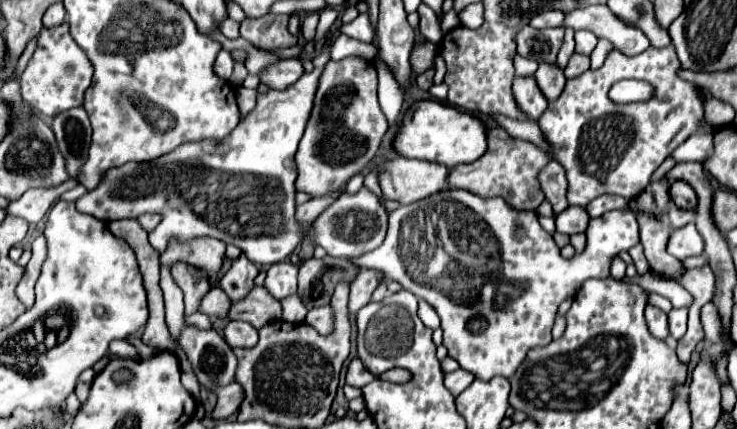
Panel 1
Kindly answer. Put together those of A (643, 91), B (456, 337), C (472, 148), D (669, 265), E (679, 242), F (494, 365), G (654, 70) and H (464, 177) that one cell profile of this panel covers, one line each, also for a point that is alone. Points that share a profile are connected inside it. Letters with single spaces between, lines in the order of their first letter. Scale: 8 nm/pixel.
A
B F
C
D
E
G
H

